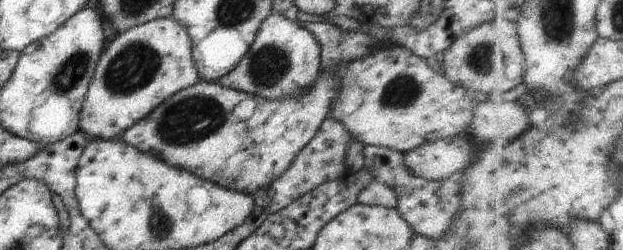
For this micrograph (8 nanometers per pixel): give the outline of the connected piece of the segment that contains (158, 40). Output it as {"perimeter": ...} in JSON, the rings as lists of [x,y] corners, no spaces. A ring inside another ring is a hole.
{"perimeter":[[[171,18],[151,20],[120,33],[101,54],[79,112],[78,129],[89,139],[115,140],[132,125],[159,107],[178,91],[195,85],[200,80],[192,58],[192,41],[187,30]]]}

